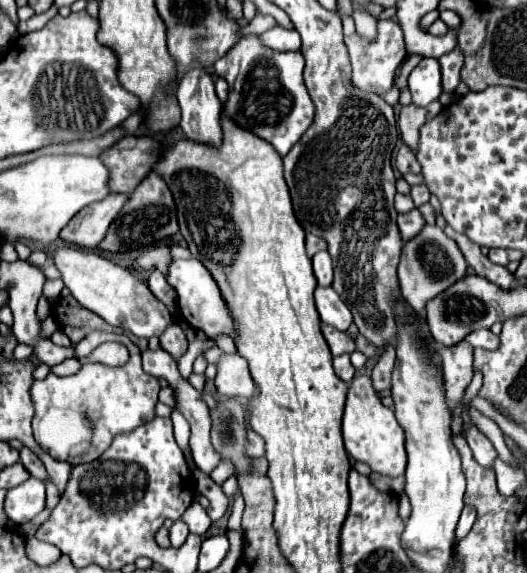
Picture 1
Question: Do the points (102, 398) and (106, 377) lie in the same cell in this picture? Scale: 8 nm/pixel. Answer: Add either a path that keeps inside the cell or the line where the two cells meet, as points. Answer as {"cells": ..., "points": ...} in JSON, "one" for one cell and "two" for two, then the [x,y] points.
{"cells":"one","points":[[101,388]]}

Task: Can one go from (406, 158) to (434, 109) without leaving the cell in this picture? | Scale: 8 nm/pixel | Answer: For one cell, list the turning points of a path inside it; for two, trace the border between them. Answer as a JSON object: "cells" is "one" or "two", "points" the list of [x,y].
{"cells":"two","points":[[401,143],[404,143],[406,146],[410,147],[410,150],[416,152]]}

